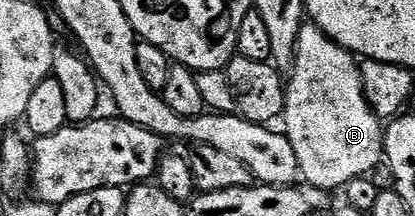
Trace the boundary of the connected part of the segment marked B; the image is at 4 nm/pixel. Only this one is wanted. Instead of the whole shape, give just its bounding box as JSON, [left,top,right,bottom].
[283,25,383,192]

